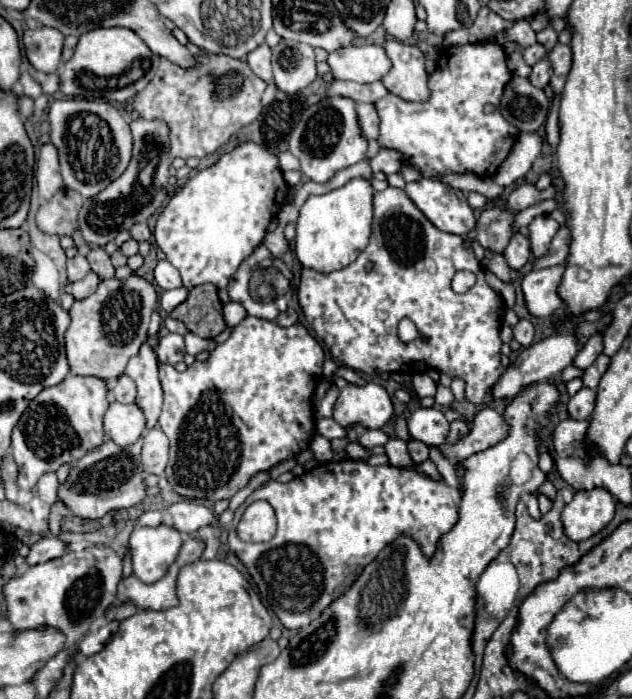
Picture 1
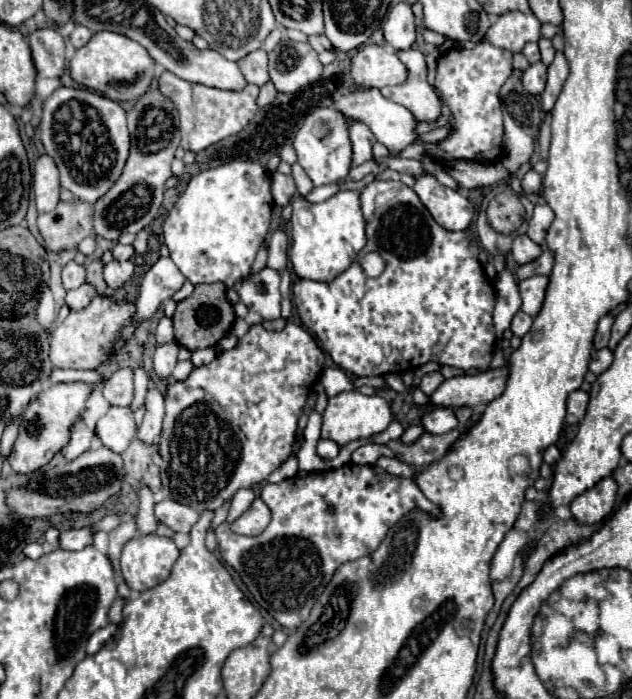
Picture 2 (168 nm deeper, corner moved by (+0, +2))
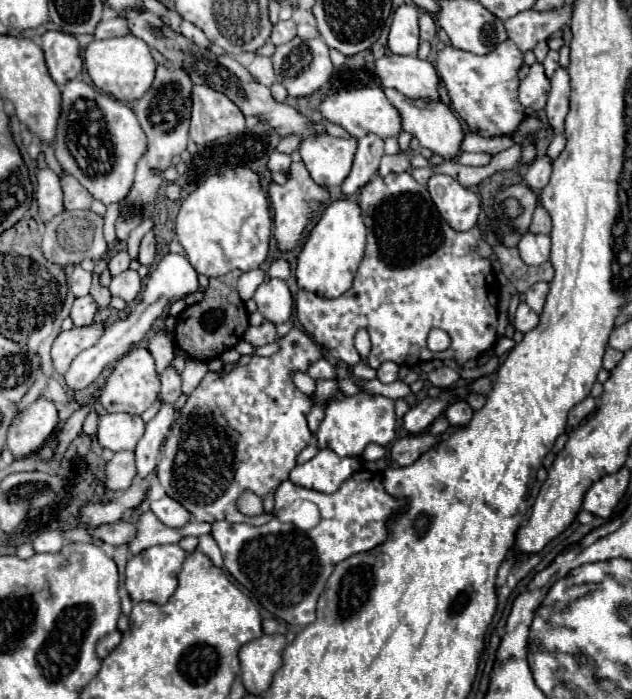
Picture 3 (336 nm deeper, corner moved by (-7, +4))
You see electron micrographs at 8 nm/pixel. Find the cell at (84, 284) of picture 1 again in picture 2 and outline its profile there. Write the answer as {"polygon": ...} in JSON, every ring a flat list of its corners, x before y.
{"polygon":[[82,284,80,288,76,288,76,290,70,290,68,294,66,294,66,306,74,312,74,310,84,310,90,302,92,302,92,298,96,296,96,290,90,286,90,284]]}

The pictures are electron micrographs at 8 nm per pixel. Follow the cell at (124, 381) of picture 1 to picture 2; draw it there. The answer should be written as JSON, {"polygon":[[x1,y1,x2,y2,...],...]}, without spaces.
{"polygon":[[120,368,116,370,102,388,104,398,112,404,112,406,130,406,132,396,134,396,134,386,132,386,132,376,134,370,132,368]]}

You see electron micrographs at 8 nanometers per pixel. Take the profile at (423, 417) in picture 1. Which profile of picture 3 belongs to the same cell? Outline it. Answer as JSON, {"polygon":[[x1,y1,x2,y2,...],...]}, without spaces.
{"polygon":[[459,400,445,410,445,418,449,420,451,426,465,426,471,420,471,416,473,412,465,400]]}

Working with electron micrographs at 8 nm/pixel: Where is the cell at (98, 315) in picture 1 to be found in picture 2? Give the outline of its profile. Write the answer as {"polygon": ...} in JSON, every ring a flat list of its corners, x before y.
{"polygon":[[96,296,88,308,70,312,68,318,50,332,50,360,54,368,78,368,92,370,108,362,110,346,116,340,116,332,130,320,136,306,130,302,114,302,106,296]]}

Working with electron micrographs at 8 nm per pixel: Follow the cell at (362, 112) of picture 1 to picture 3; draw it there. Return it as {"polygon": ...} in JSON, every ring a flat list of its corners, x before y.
{"polygon":[[367,134,359,138,359,148,353,160,353,168,341,186,343,194,351,196,361,186,365,186,371,180,371,176,377,174,381,156,383,156,383,140,377,134]]}

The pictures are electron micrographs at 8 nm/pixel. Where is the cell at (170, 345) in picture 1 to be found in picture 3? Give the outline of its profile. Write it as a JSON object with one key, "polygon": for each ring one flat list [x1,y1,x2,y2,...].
{"polygon":[[167,366,161,374,161,402,175,404,181,396,181,376,173,366]]}

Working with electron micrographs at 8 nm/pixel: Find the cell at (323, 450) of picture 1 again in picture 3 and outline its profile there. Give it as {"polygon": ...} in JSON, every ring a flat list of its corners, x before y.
{"polygon":[[365,392,333,400,325,410,325,418,315,438,319,448,331,448,339,456,361,456,365,446,371,442,387,446,395,438,395,402,391,398]]}

